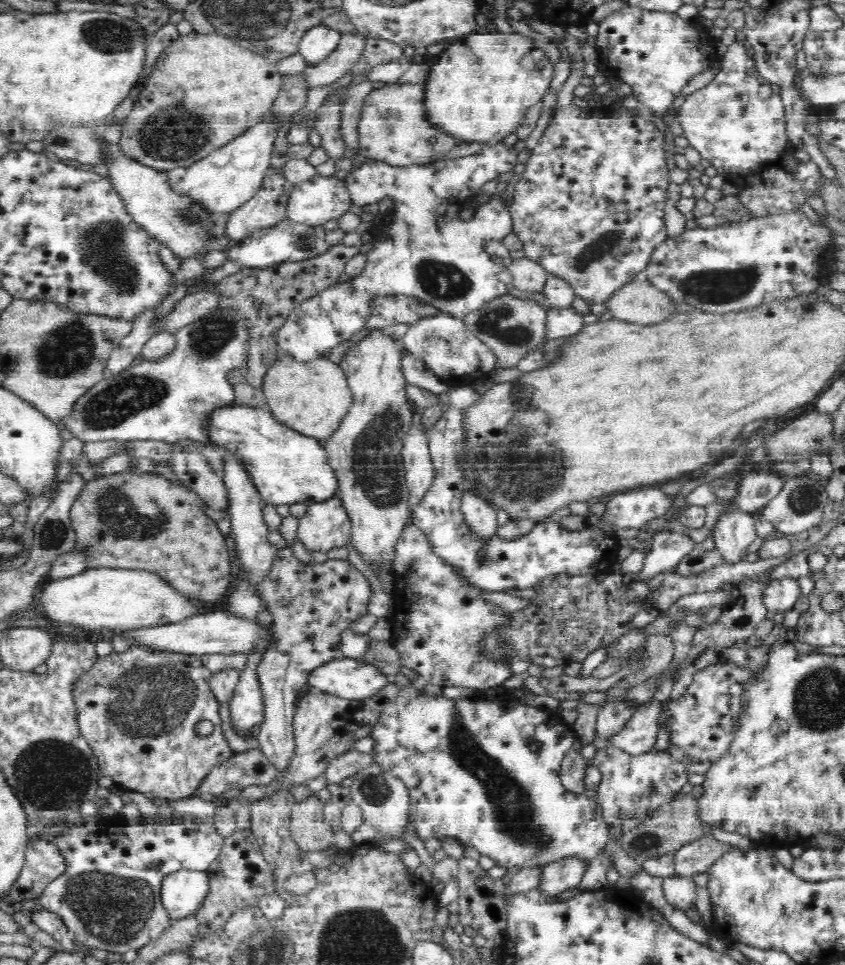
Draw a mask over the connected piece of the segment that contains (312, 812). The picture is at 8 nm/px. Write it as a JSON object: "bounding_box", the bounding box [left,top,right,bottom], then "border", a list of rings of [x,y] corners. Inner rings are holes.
{"bounding_box":[291,796,332,853],"border":[[[317,796],[308,797],[293,806],[291,837],[305,853],[330,846],[332,832],[324,816],[324,804]]]}

